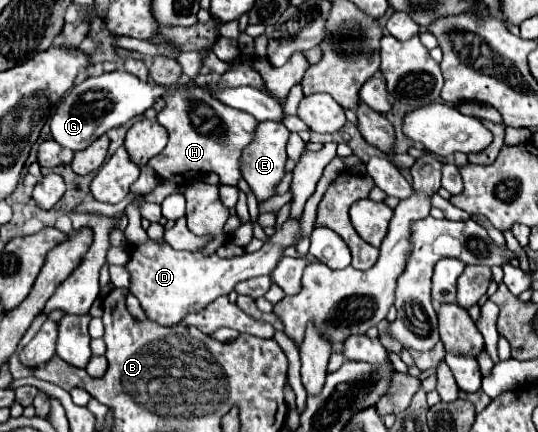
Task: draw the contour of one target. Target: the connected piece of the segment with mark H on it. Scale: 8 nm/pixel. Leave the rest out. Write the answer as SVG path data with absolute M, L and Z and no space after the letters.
M201 87L171 93L165 103L167 105L157 115L157 121L165 127L169 141L165 149L147 165L153 167L161 179L169 179L175 183L179 179L183 183L189 183L193 175L217 173L221 185L237 185L243 177L241 155L243 149L253 141L257 119L249 113L225 107Z

